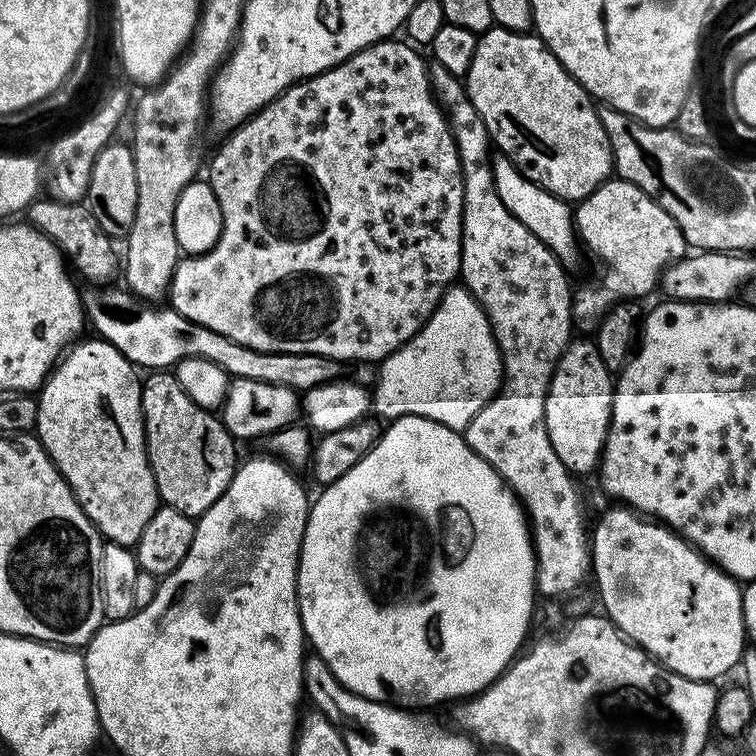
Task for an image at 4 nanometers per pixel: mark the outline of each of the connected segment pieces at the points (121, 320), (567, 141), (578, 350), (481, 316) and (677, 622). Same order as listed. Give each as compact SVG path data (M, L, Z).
M88 286L83 289L82 303L87 323L96 331L93 333L99 339L114 345L129 362L141 369L168 370L179 364L185 356L200 356L203 360L222 366L229 377L282 384L300 394L309 392L320 384L335 381L341 375L341 361L318 354L250 350L206 326L190 322L171 306L156 308L160 306L141 300L139 296L129 292L127 287L108 287L110 286Z
M493 26L479 33L466 77L468 101L478 110L491 143L515 164L530 182L553 192L558 198L579 202L613 175L612 147L596 113L596 104L579 82L544 47L543 40L527 31Z
M573 339L552 372L544 407L544 421L554 454L558 454L573 474L588 472L591 468L593 471L600 463L600 449L612 421L613 387L613 373L603 364L595 343L591 339Z
M453 286L445 292L438 307L432 311L431 328L432 340L428 340L427 331L421 330L404 347L386 357L379 365L378 379L374 384L374 412L377 412L377 417L425 416L427 420L448 424L448 392L464 392L464 401L461 402L460 408L465 414L471 414L476 411L478 402L487 402L500 391L500 347L492 337L492 327L487 314L467 288Z
M616 506L600 516L590 532L590 572L596 576L603 611L632 643L640 645L658 664L688 680L716 682L723 672L741 663L746 649L742 623L742 588L717 568L703 552L692 547L679 532L645 518L627 506Z

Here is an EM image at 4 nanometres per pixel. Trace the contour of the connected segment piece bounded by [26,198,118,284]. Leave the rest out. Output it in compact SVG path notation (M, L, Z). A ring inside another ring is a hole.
M38 198L28 206L26 216L29 223L40 231L51 237L57 245L59 245L62 253L64 253L71 261L75 271L79 272L88 279L89 283L102 284L105 283L118 268L118 256L114 254L113 241L105 235L99 226L89 205L76 201L74 203L66 203L64 201L54 201L50 198Z

